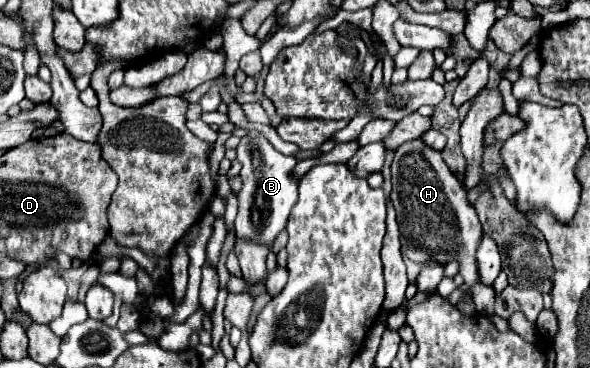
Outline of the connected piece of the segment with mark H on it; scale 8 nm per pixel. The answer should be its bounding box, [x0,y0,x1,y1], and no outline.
[392,140,482,284]

